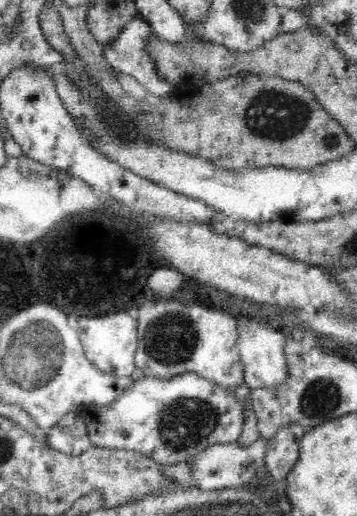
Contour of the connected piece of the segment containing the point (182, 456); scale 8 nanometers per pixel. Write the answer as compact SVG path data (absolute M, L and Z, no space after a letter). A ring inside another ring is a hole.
M184 373L167 379L144 377L143 379L137 382L134 381L131 385L127 386L127 388L117 396L113 402L105 404L105 406L99 406L98 404L79 406L77 412L82 415L83 421L87 423L87 430L92 447L134 451L139 455L147 455L148 457L153 458L155 462L162 465L186 462L199 454L199 452L210 448L210 446L235 443L241 434L241 430L243 430L243 424L245 424L245 410L247 410L248 405L248 400L247 402L241 401L241 399L235 395L233 389L225 389L219 385L215 385L213 382L209 382L205 378L199 377L194 373Z

